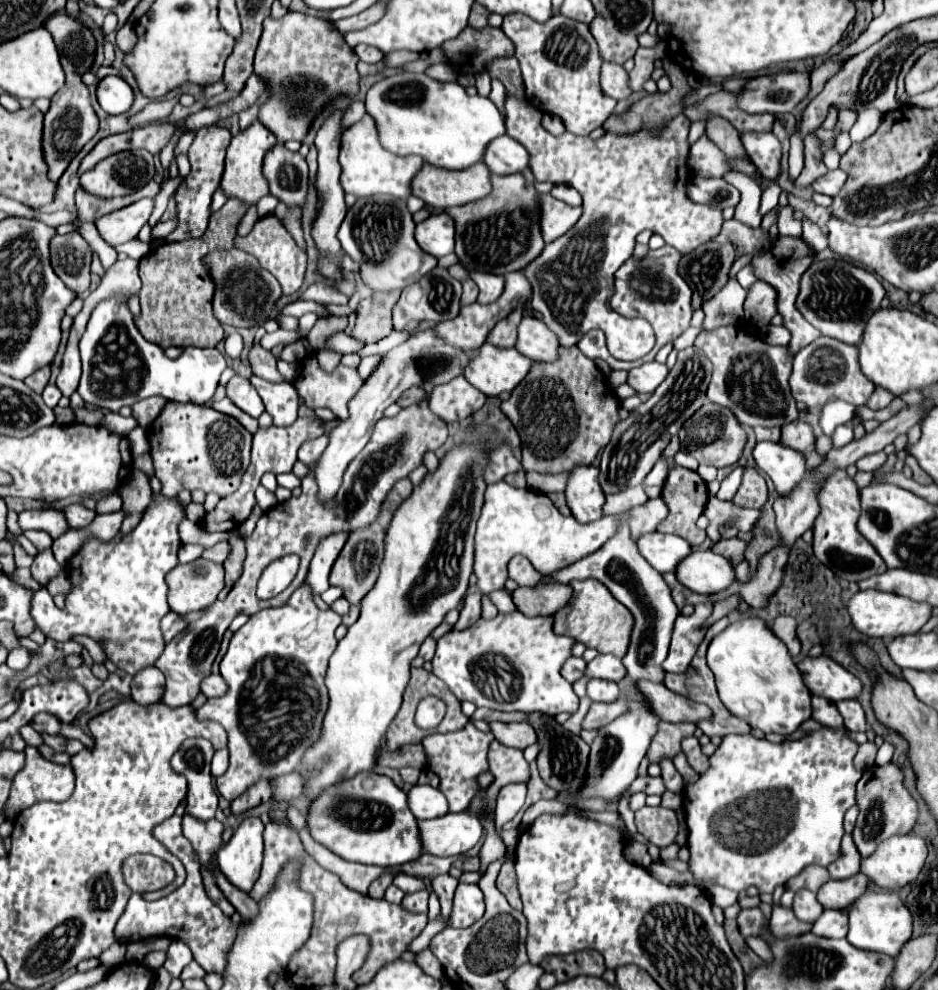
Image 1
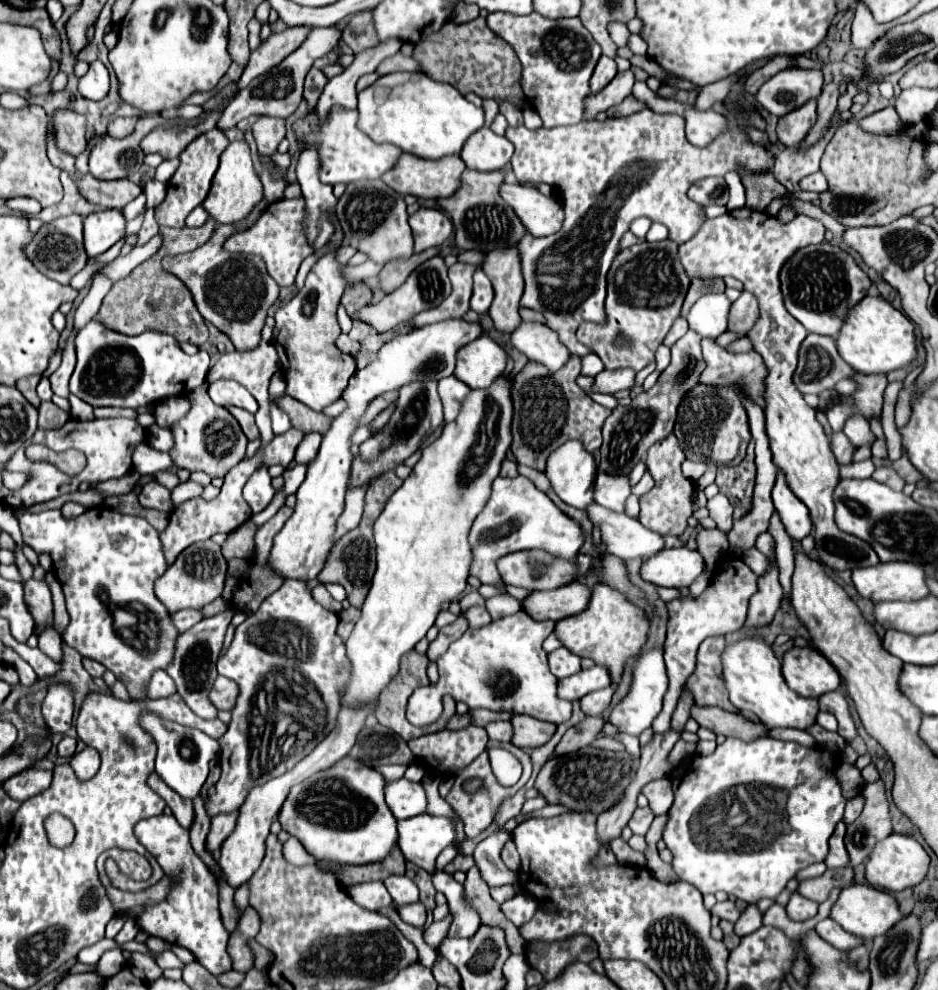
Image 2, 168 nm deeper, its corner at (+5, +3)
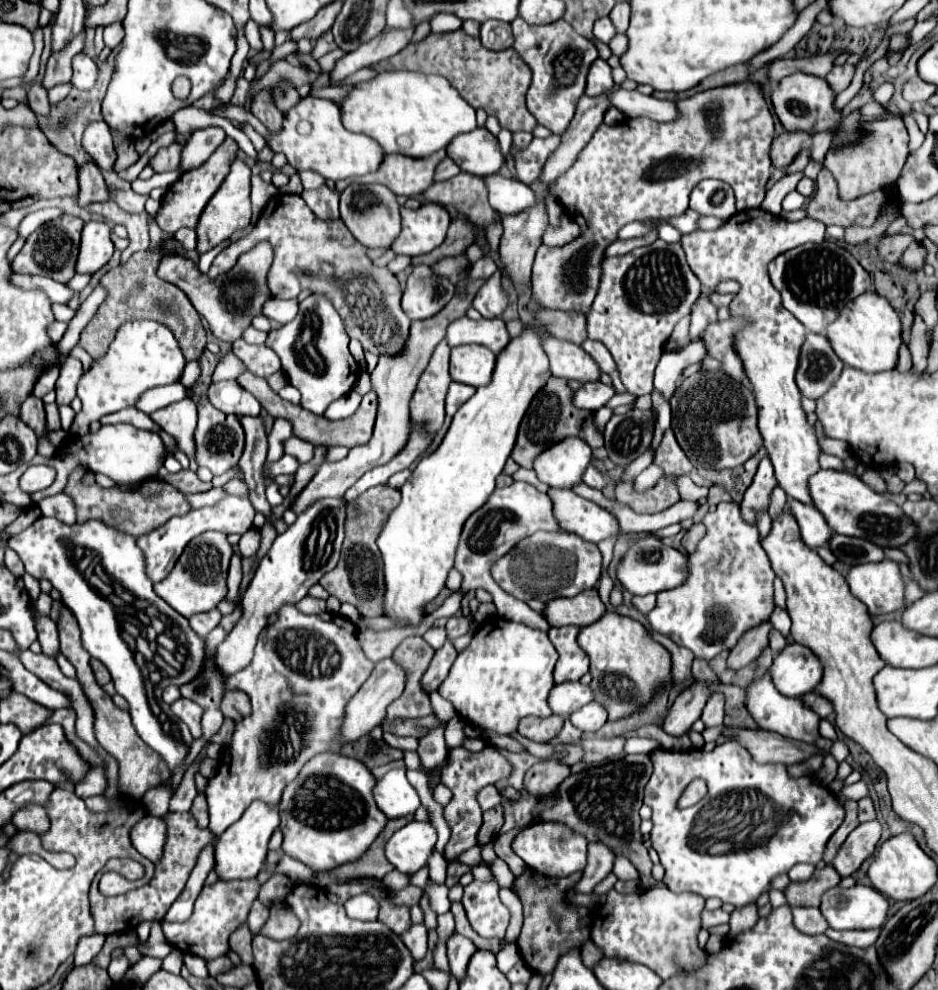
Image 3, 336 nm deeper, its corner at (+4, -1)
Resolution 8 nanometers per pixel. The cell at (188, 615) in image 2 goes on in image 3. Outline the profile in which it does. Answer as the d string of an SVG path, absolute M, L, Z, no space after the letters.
M209 610L209 612L203 612L203 614L191 616L191 618L189 618L189 624L191 624L193 632L195 632L199 638L203 638L203 636L207 636L207 634L219 624L219 620L221 620L219 610Z

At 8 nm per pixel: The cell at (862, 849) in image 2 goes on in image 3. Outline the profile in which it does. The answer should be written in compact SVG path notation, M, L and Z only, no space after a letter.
M879 820L859 824L847 836L843 846L839 848L839 852L837 852L835 860L833 860L833 868L837 868L837 872L843 878L851 876L875 852L875 846L877 846L879 838L881 838Z

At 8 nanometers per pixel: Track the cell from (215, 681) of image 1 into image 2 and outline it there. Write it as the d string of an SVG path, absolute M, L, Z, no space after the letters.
M218 676L212 692L210 692L210 700L212 704L216 704L218 710L232 710L234 704L236 704L236 696L238 696L240 688L234 680L228 680L228 678L222 678Z

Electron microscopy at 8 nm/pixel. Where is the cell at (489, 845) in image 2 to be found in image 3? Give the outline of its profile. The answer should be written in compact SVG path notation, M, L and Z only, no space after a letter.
M473 880L465 886L463 906L475 932L483 938L503 938L511 912L499 900L499 884L491 880Z

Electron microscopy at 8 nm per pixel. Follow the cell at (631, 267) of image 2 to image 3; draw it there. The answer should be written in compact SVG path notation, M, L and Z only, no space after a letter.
M657 238L651 246L603 260L601 288L587 316L587 336L607 346L627 392L637 396L653 392L653 370L663 346L699 294L699 280L687 266L679 242L667 244Z

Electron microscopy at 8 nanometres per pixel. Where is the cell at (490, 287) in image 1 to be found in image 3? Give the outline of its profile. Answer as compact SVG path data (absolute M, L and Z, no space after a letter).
M495 272L475 294L473 308L481 312L483 318L497 318L507 306L507 296L501 286L501 272Z

